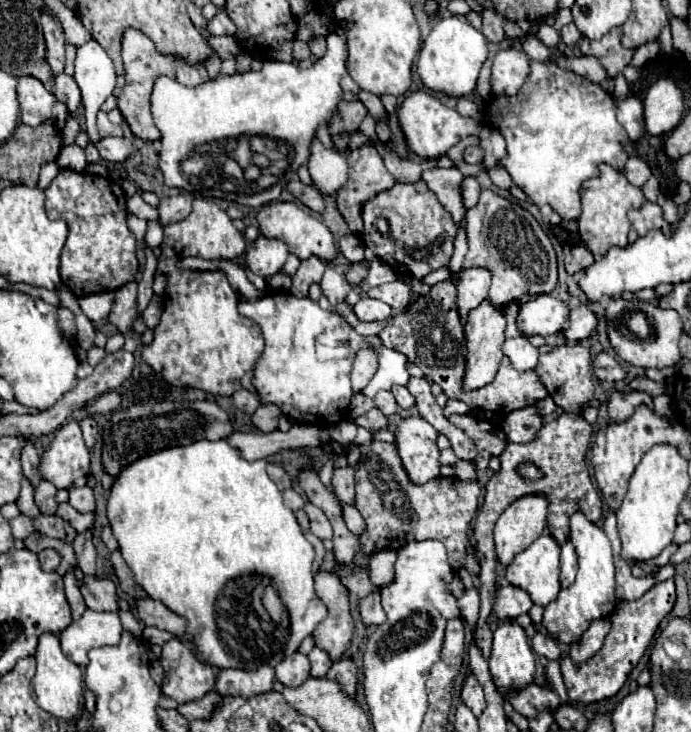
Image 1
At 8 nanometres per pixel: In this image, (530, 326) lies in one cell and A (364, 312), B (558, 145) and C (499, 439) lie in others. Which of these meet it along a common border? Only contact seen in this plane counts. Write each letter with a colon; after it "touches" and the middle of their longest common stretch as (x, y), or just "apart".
A: apart
B: apart
C: apart

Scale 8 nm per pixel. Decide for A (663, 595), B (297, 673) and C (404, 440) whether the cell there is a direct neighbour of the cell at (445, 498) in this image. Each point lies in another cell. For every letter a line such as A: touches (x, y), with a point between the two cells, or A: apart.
A: apart
B: apart
C: touches (408, 474)

